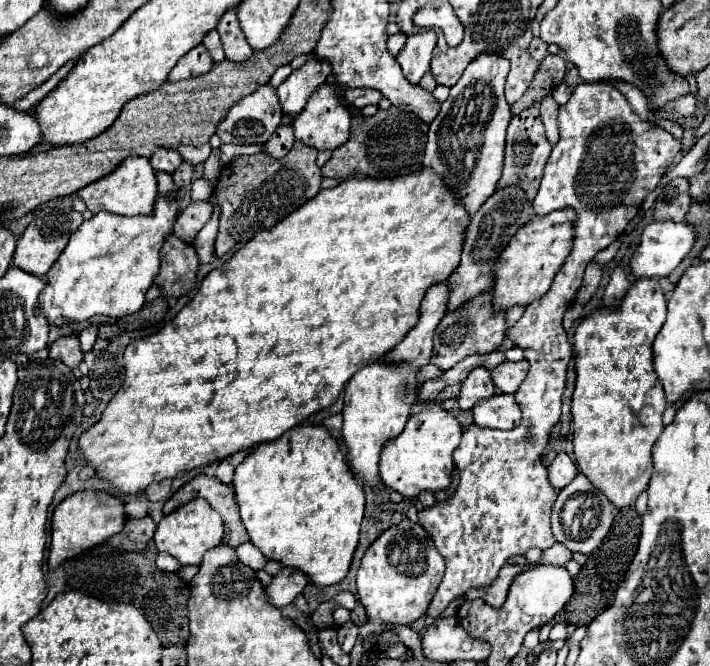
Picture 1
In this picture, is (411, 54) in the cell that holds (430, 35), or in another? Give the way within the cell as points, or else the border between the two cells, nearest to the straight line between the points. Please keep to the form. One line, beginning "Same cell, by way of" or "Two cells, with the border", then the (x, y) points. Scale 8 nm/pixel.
Same cell, by way of (409, 48)

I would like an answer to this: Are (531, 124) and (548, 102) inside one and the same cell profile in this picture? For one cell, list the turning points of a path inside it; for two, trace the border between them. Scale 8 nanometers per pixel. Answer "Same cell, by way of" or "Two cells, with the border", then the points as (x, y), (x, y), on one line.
Two cells, with the border (539, 103), (539, 117), (542, 119), (543, 129), (545, 129), (547, 141), (550, 142), (550, 144), (553, 147)

